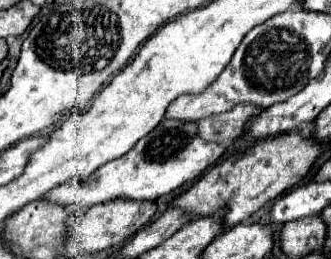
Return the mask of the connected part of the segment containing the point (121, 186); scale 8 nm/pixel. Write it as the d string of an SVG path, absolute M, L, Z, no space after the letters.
M164 119L154 131L150 131L146 137L142 137L122 159L114 159L114 163L106 163L106 167L100 167L82 181L66 181L62 187L54 187L54 191L48 191L42 201L62 205L62 207L76 207L80 211L90 209L92 205L106 203L112 199L158 199L178 187L182 187L188 181L198 179L208 167L212 167L226 149L218 143L208 143L196 135L196 123L184 123L184 121L170 121Z

